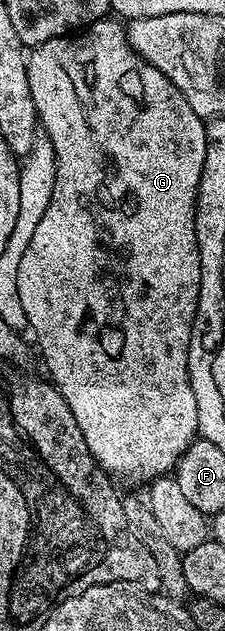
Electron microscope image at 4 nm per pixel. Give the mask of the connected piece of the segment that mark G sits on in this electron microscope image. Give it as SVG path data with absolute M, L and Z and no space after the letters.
M115 17L98 19L96 23L92 23L90 27L80 30L78 33L62 35L59 39L50 39L34 47L27 55L27 76L29 77L29 93L35 102L36 111L39 112L39 122L42 130L47 130L44 131L45 137L53 145L55 160L57 161L57 177L53 185L53 197L49 201L49 209L45 209L45 217L41 217L41 222L37 224L37 230L33 233L29 245L25 245L25 254L21 257L21 266L17 269L17 293L21 293L21 309L25 309L27 326L32 332L35 330L35 339L39 342L39 351L43 354L43 363L47 366L48 373L46 372L46 374L49 376L50 382L54 383L55 388L61 393L61 397L65 397L69 409L73 409L73 418L77 420L77 426L81 429L81 437L85 437L85 445L89 445L89 453L95 458L96 463L104 471L115 477L118 477L118 475L140 475L145 481L151 481L156 477L170 476L178 465L179 459L185 453L185 449L189 449L189 445L194 443L199 435L197 397L193 397L193 389L189 381L189 345L191 344L191 326L197 313L199 290L201 289L201 257L199 256L199 246L195 240L195 202L197 201L197 193L199 192L201 175L205 165L207 128L204 120L199 119L197 113L193 113L193 109L189 105L189 101L185 101L181 89L177 89L177 85L173 85L173 81L169 81L169 77L165 77L165 73L161 73L161 69L157 69L149 61L142 59L127 44L126 26Z

